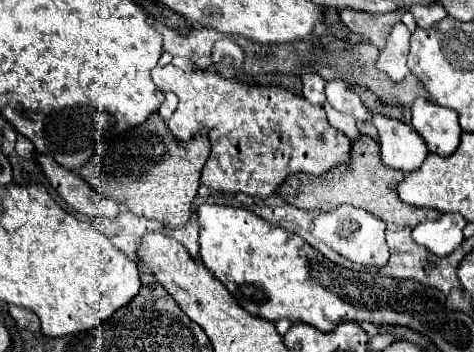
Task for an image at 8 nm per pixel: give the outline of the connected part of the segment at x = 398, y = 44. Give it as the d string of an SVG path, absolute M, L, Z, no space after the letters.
M397 23L387 37L385 49L379 51L379 57L375 61L375 67L383 71L393 83L403 83L405 77L411 75L405 65L409 53L409 37L411 31L403 23Z

